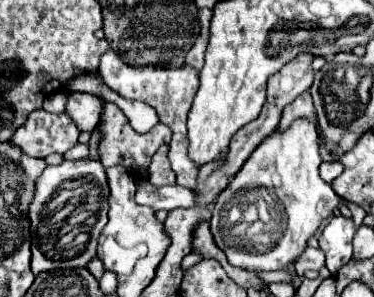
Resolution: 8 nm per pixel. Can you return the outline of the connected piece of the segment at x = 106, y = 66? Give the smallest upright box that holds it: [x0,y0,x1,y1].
[99,49,199,189]

